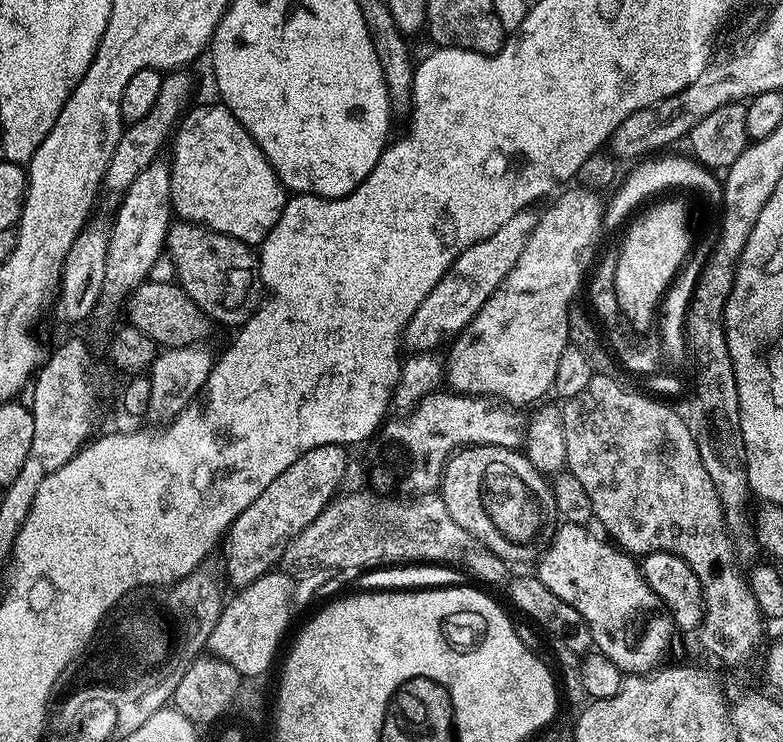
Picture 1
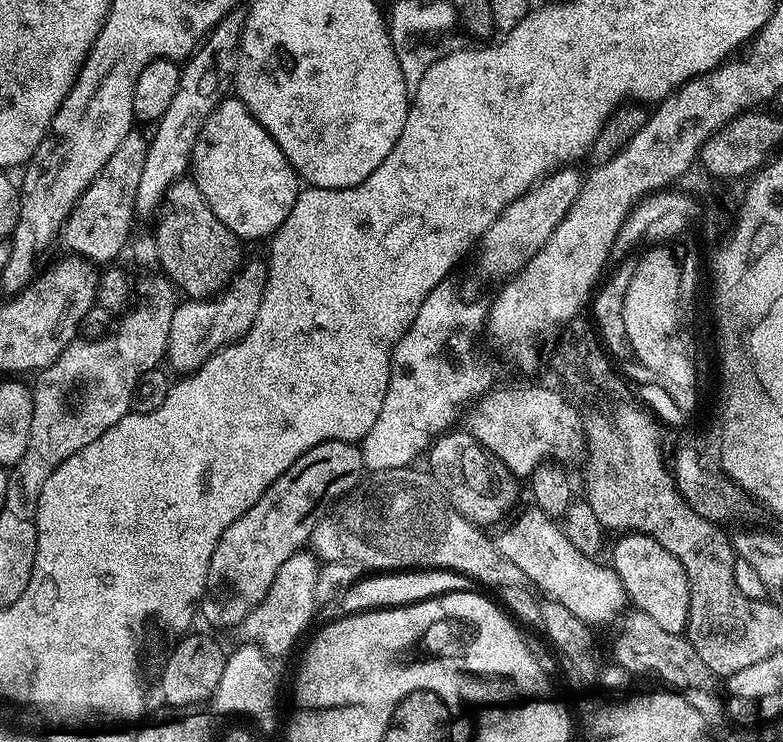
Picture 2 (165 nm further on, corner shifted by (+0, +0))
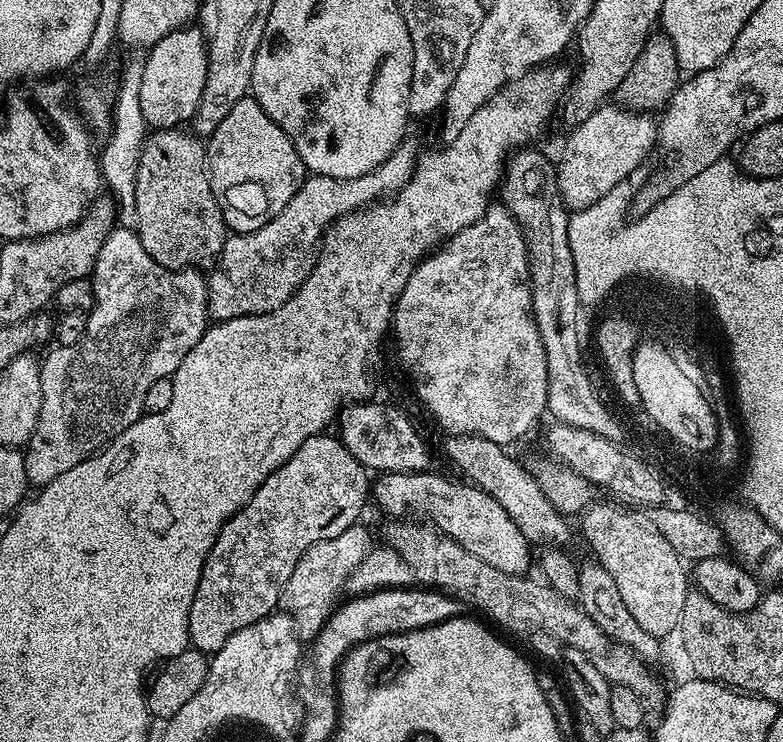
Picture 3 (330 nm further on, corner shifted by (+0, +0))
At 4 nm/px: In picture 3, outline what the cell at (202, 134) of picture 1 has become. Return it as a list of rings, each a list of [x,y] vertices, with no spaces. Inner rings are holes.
[[[250,94],[234,102],[230,114],[226,114],[226,118],[218,122],[212,135],[207,137],[206,147],[208,177],[214,198],[222,210],[224,223],[236,234],[253,232],[266,226],[266,222],[270,222],[270,218],[274,218],[274,214],[281,212],[286,202],[290,202],[290,198],[298,194],[306,179],[306,169],[302,158],[298,158],[298,150],[294,150],[294,142],[286,138],[282,126],[278,126],[278,122],[274,122],[274,118],[270,118],[270,114],[266,114],[266,110],[262,110],[262,106],[258,106],[258,102]]]

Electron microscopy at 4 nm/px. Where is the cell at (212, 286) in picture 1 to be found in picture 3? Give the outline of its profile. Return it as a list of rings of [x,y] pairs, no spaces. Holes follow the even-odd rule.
[[[180,128],[153,131],[144,141],[144,149],[138,162],[138,182],[134,198],[138,202],[138,218],[134,231],[142,246],[146,246],[146,254],[150,254],[154,262],[158,262],[163,268],[208,270],[220,259],[222,246],[229,238],[230,229],[224,223],[222,210],[210,186],[208,150],[201,137]]]

